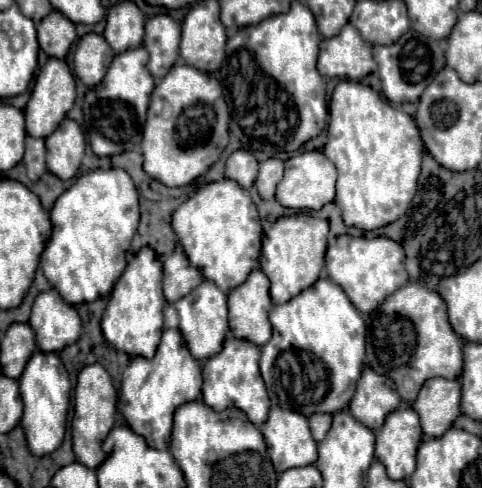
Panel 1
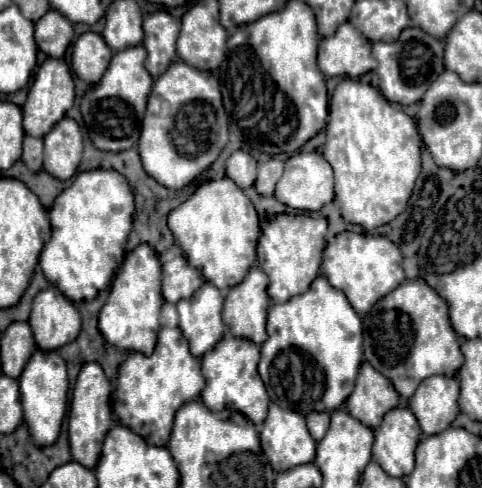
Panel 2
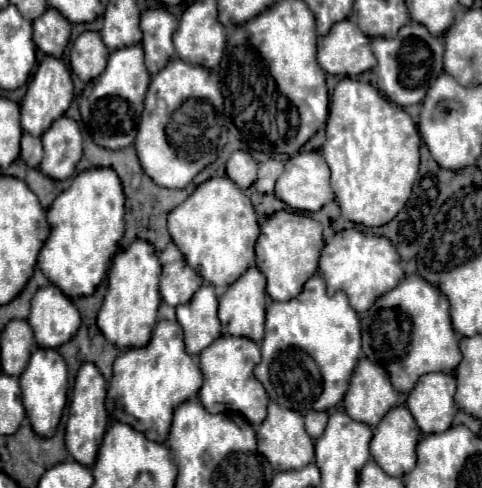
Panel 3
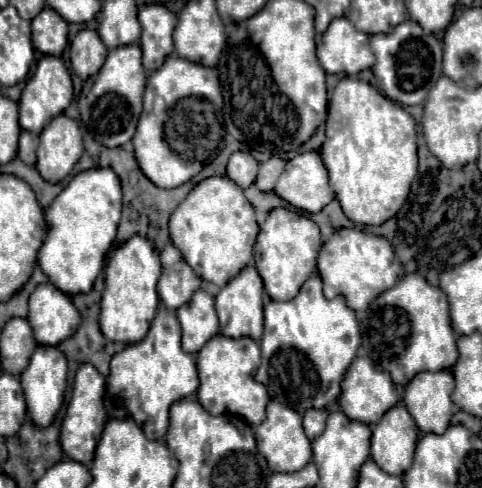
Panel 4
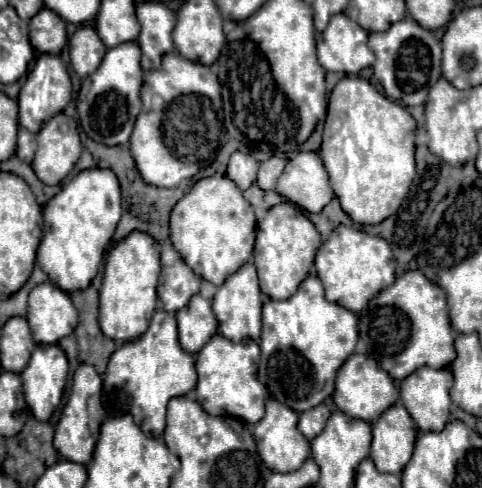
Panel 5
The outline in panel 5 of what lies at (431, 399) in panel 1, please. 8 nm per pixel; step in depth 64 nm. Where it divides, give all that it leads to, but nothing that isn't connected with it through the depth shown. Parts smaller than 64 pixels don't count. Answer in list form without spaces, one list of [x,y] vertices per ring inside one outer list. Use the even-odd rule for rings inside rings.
[[[418,368],[402,380],[400,400],[422,432],[440,432],[450,418],[452,372]]]

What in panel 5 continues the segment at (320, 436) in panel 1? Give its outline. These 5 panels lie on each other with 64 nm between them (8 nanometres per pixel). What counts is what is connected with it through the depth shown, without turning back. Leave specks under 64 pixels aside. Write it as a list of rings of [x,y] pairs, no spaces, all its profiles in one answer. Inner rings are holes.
[[[320,404],[316,408],[310,408],[308,412],[302,412],[300,414],[300,422],[298,422],[298,428],[300,432],[308,438],[308,440],[314,440],[322,430],[324,430],[324,424],[330,416],[330,410],[326,404]]]

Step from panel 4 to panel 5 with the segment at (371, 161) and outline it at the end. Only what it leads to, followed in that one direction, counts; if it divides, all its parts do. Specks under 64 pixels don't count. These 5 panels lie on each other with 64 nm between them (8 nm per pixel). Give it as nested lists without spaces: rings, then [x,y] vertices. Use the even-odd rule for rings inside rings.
[[[344,76],[332,90],[328,102],[328,118],[324,124],[324,140],[318,154],[324,162],[324,168],[330,176],[330,186],[340,200],[342,210],[356,224],[380,224],[388,216],[396,214],[396,210],[400,208],[416,174],[414,132],[416,120],[408,114],[408,110],[388,100],[368,80],[362,80],[358,76]]]

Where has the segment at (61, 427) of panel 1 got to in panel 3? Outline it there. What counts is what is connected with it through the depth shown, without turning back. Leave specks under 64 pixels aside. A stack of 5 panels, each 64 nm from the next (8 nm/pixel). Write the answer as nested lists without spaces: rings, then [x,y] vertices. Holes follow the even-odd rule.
[[[38,348],[26,366],[26,370],[20,374],[20,390],[24,396],[24,408],[26,416],[32,424],[32,430],[42,436],[50,438],[54,436],[64,406],[66,406],[66,392],[68,392],[68,372],[66,372],[66,362],[54,348]]]

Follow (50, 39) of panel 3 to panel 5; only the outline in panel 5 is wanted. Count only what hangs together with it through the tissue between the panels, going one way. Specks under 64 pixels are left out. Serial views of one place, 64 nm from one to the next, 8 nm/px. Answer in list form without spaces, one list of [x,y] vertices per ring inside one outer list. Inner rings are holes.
[[[42,8],[30,20],[30,44],[38,52],[60,54],[66,44],[66,22],[50,8]]]

